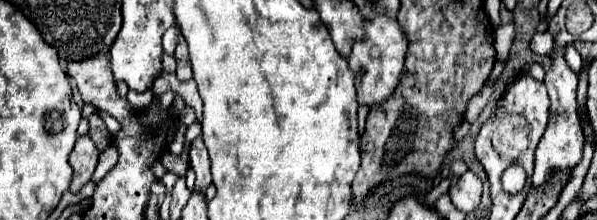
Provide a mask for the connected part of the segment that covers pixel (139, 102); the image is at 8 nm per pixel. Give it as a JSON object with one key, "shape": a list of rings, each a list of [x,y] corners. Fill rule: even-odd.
{"shape":[[[151,89],[144,91],[142,93],[129,90],[126,98],[134,111],[140,111],[148,108],[153,101],[154,95]]]}

